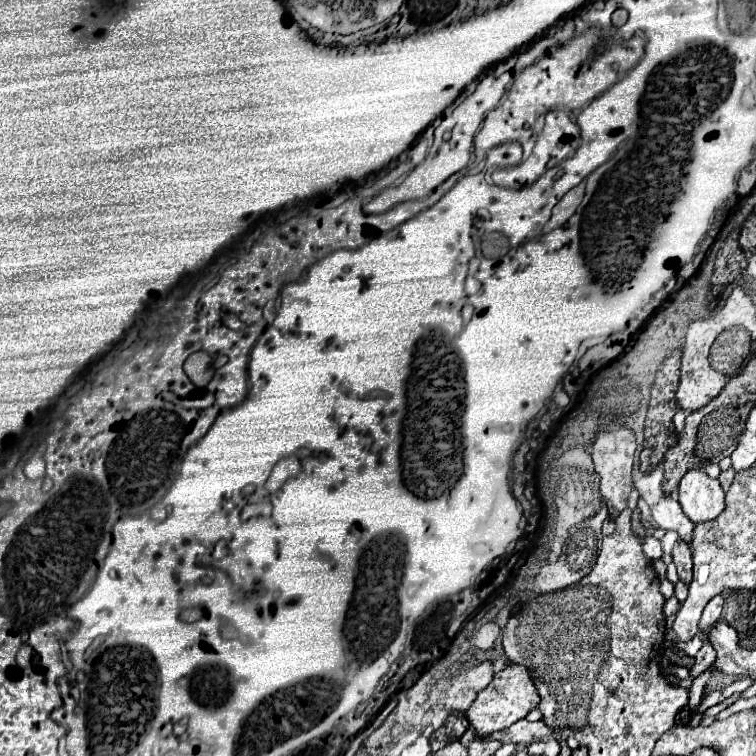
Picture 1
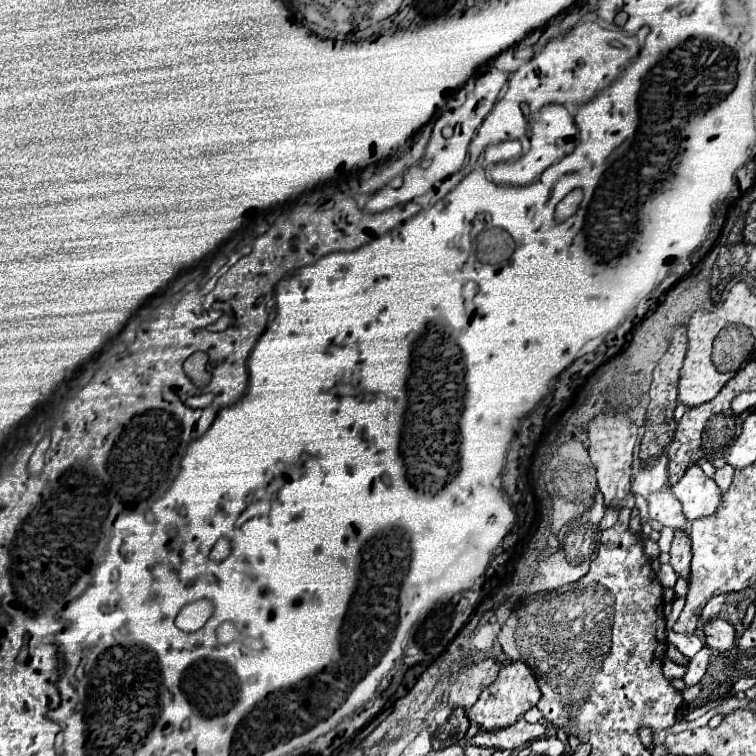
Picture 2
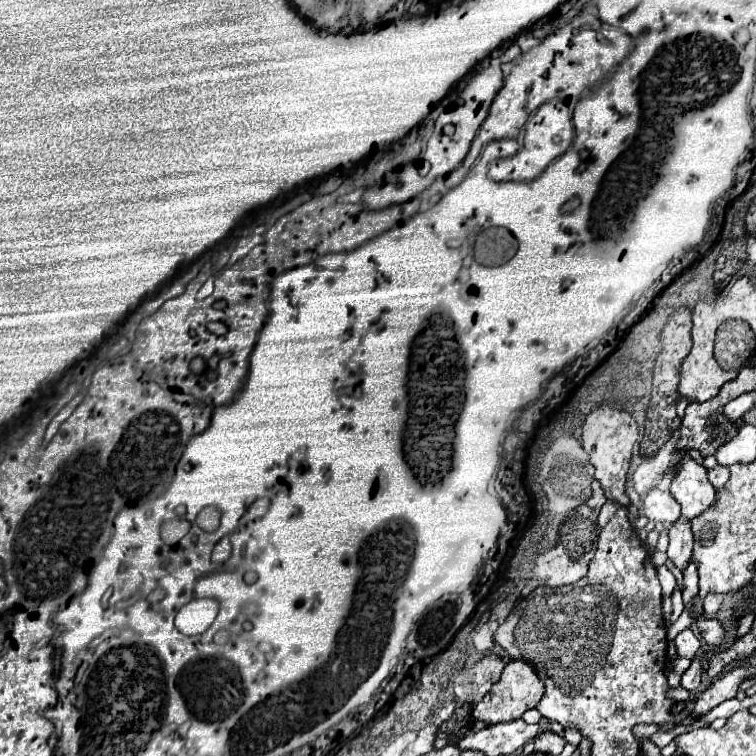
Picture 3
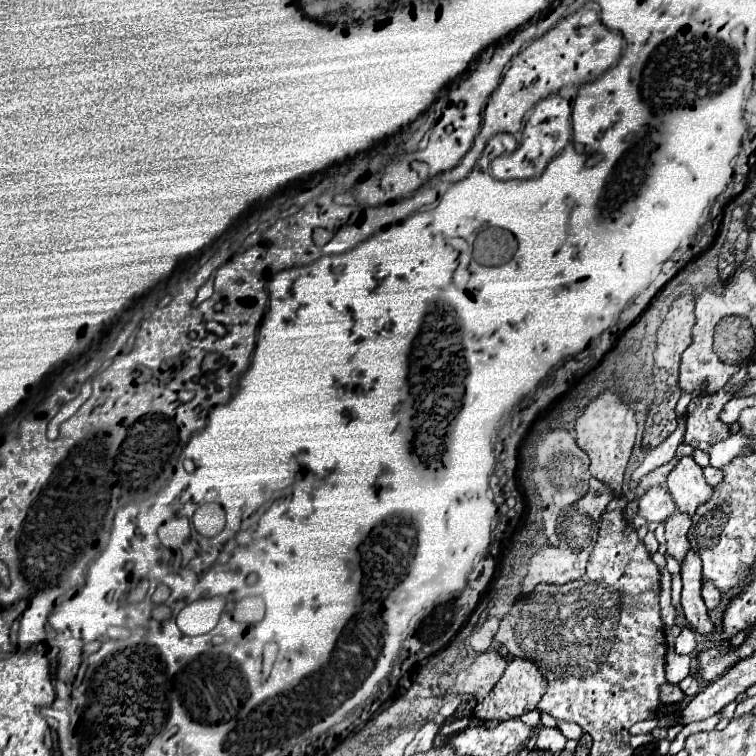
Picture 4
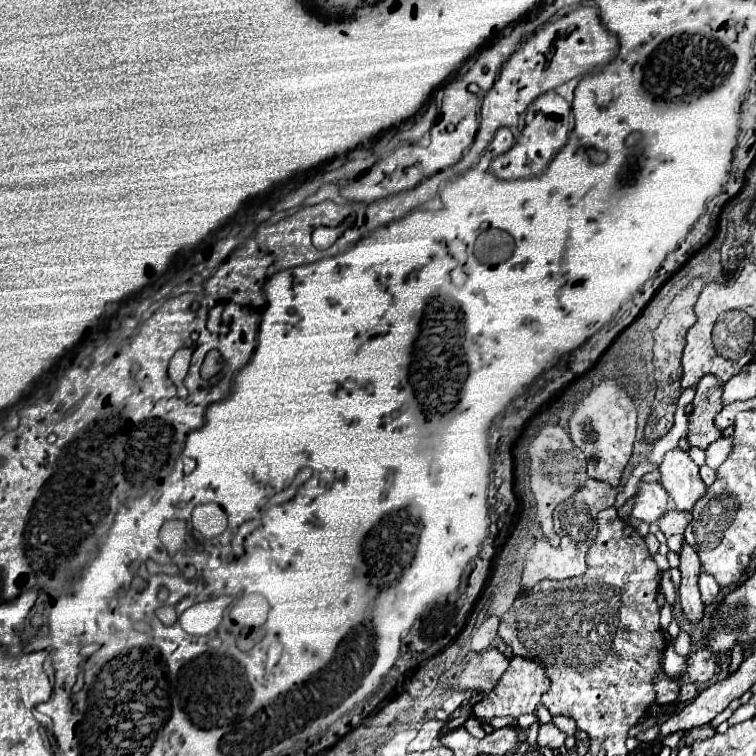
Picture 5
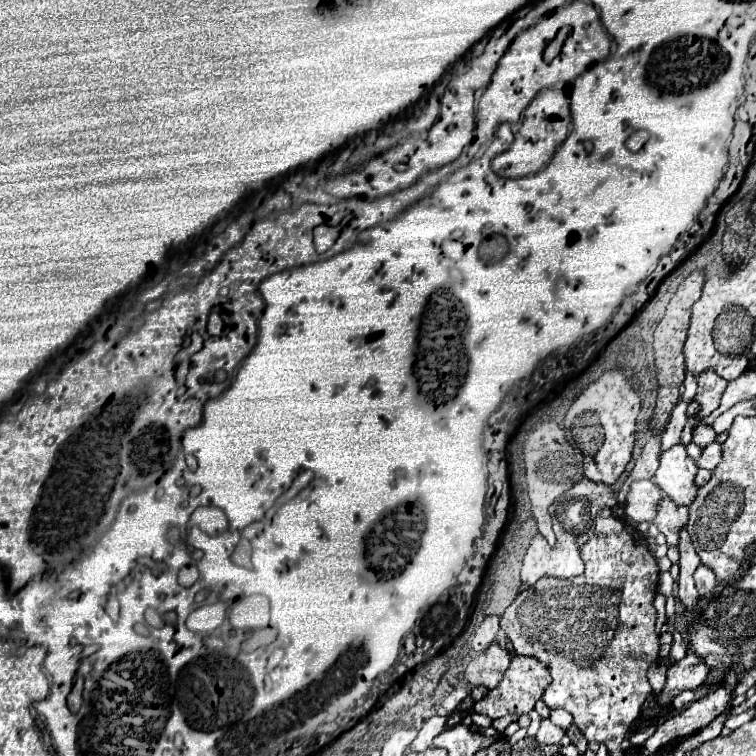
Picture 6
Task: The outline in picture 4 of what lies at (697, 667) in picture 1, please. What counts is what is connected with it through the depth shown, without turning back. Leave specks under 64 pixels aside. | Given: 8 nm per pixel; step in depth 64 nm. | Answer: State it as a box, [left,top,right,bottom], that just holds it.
[678,676,698,696]

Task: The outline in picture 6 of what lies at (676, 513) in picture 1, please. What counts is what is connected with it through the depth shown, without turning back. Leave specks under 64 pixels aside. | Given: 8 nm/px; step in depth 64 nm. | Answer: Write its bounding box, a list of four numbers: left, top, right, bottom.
[624,480,662,522]

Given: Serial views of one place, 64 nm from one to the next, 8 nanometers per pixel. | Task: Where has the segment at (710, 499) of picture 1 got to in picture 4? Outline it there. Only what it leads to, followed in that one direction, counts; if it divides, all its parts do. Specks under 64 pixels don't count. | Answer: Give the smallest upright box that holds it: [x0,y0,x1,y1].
[666,456,712,516]

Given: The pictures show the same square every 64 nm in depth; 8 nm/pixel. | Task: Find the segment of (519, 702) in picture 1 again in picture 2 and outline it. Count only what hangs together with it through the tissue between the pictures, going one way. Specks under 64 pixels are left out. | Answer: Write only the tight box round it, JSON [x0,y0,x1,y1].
[466,662,540,730]

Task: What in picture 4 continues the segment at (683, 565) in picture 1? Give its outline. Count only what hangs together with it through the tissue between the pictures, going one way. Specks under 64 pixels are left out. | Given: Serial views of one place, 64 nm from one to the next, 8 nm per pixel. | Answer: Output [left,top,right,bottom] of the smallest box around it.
[664,512,692,562]

